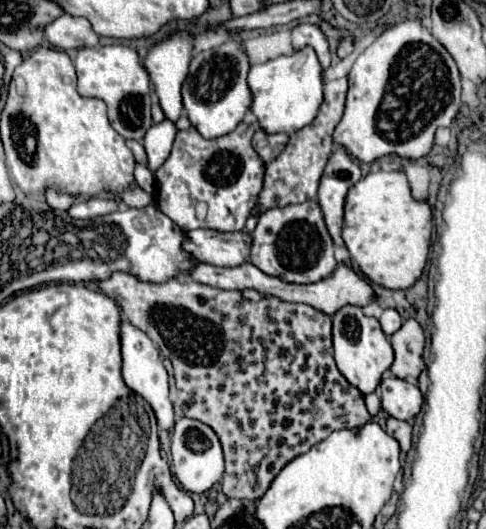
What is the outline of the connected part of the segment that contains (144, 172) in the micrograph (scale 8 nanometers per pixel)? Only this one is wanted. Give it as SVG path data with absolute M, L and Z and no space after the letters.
M145 165L135 167L135 183L149 195L155 195L155 177Z

